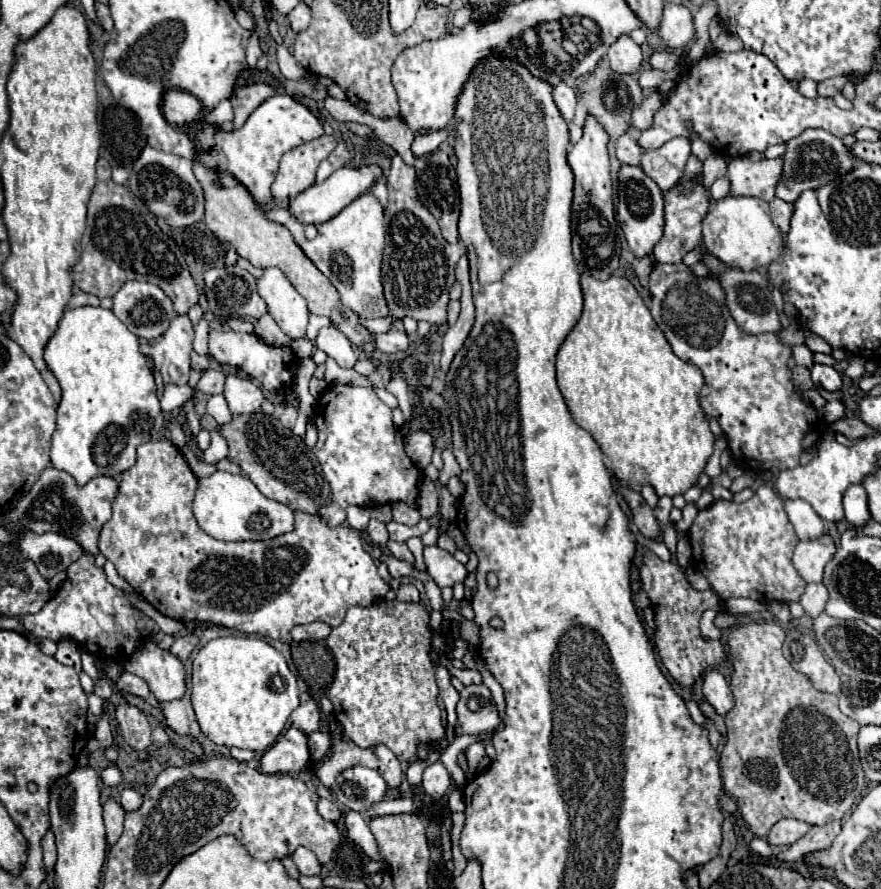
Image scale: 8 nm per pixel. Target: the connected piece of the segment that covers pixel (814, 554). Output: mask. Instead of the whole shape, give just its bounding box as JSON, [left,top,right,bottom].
[793,534,835,582]

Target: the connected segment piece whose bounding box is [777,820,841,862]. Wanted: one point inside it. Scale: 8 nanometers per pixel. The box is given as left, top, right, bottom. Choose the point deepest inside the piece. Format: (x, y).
(819, 837)

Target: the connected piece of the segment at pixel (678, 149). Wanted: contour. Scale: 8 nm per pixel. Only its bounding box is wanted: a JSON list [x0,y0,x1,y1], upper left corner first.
[641,138,691,190]

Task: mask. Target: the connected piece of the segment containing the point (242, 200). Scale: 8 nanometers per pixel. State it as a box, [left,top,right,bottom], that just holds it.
[193,158,373,356]

